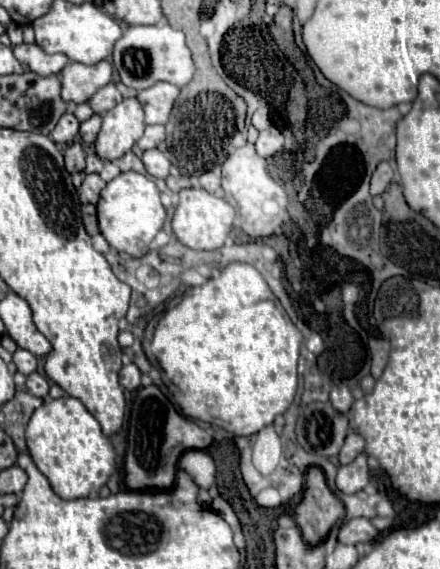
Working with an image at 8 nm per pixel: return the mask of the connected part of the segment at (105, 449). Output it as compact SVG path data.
M70 395L46 399L44 405L34 411L26 427L26 443L32 461L62 499L88 497L90 491L100 491L116 471L116 449L110 437L102 433L100 423L88 409Z

